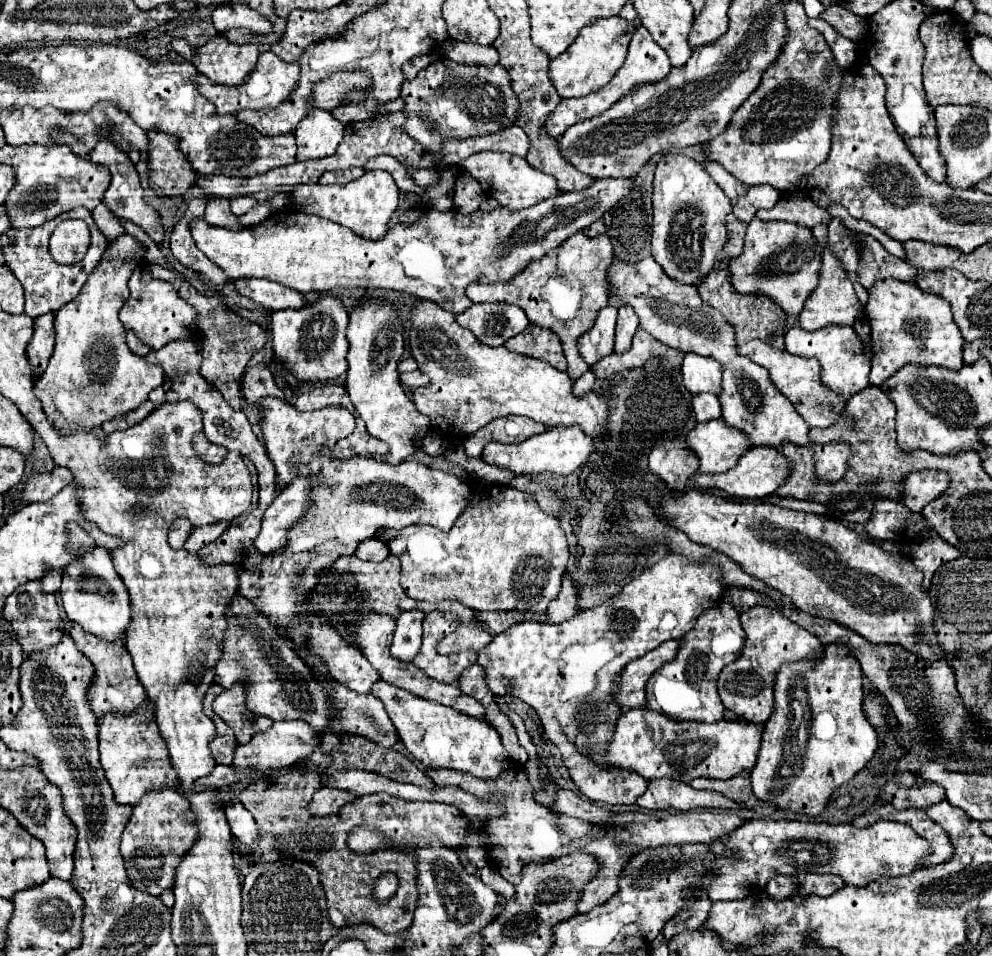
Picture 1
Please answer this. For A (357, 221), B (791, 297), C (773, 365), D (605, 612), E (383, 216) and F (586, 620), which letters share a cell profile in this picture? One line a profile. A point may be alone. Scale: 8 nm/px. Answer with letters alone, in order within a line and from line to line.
A E
B
C
D F

